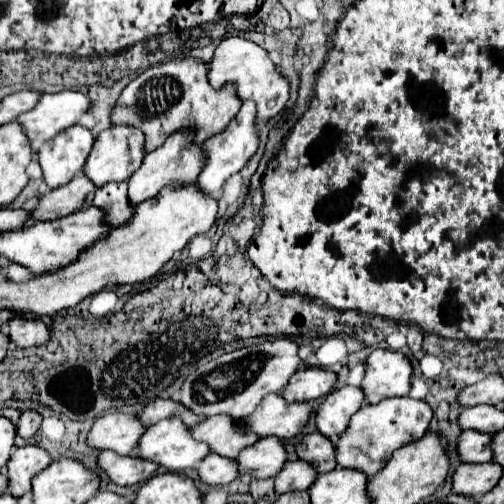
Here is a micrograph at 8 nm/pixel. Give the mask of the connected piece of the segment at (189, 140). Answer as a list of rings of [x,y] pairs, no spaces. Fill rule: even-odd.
[[[191,129],[173,133],[161,147],[145,155],[141,167],[131,175],[129,179],[129,203],[135,207],[141,201],[147,201],[149,197],[157,197],[157,193],[167,185],[187,185],[195,183],[203,167],[203,151],[199,145],[193,145],[193,133]]]

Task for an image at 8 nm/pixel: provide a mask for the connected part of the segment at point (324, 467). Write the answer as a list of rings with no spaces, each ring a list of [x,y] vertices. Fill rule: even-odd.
[[[317,431],[303,437],[303,441],[297,445],[297,455],[299,459],[311,463],[317,473],[327,473],[337,467],[337,453],[333,453],[333,441]]]

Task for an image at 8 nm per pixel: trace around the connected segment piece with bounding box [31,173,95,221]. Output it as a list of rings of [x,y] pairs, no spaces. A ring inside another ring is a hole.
[[[77,173],[77,177],[69,181],[69,185],[61,185],[61,189],[51,189],[47,193],[41,193],[31,211],[31,219],[49,221],[65,217],[81,209],[85,195],[91,193],[93,189],[95,189],[93,183],[83,173]]]

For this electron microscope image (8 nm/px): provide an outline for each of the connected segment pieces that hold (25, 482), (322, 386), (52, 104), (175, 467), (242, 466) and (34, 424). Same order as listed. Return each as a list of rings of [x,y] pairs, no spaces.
[[[39,445],[17,447],[7,463],[9,491],[15,497],[23,497],[31,491],[31,479],[51,463],[51,455]]]
[[[301,367],[283,389],[283,397],[287,401],[317,401],[333,391],[337,383],[337,373],[321,369],[321,367]]]
[[[65,89],[59,93],[43,95],[29,113],[21,113],[21,117],[17,117],[17,123],[25,129],[31,149],[38,148],[39,151],[45,141],[53,139],[59,131],[75,125],[87,109],[87,95]]]
[[[171,417],[147,429],[137,453],[169,471],[185,471],[197,467],[209,455],[209,445],[193,441],[191,429],[183,421],[177,421],[177,417]]]
[[[263,437],[255,445],[243,449],[237,457],[239,475],[251,473],[253,479],[277,477],[287,463],[285,443],[279,437]]]
[[[33,409],[23,411],[23,413],[21,413],[21,417],[19,417],[17,433],[19,433],[23,439],[31,439],[31,437],[37,433],[37,429],[39,429],[41,419],[43,419],[43,417],[41,417],[41,413],[37,413],[37,411],[33,411]]]

